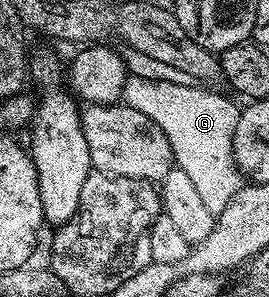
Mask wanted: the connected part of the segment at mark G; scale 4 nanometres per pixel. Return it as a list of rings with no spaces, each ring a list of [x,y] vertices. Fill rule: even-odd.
[[[126,77],[125,92],[123,95],[124,105],[135,108],[144,114],[154,126],[159,127],[167,136],[171,144],[171,152],[176,169],[187,172],[191,184],[199,192],[203,204],[212,214],[219,215],[223,208],[235,196],[235,192],[243,185],[243,175],[238,169],[237,162],[233,158],[232,136],[238,118],[238,107],[233,107],[232,97],[224,98],[221,94],[216,94],[216,89],[206,88],[198,84],[188,86],[187,84],[167,84],[167,80],[147,80],[146,78]]]

